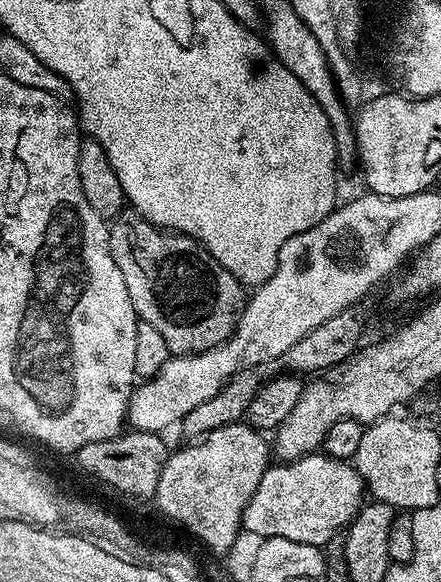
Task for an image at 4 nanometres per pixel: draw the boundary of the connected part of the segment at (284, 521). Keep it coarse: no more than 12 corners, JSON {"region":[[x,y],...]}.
{"region":[[277,462],[241,515],[246,533],[325,546],[366,500],[352,463]]}

